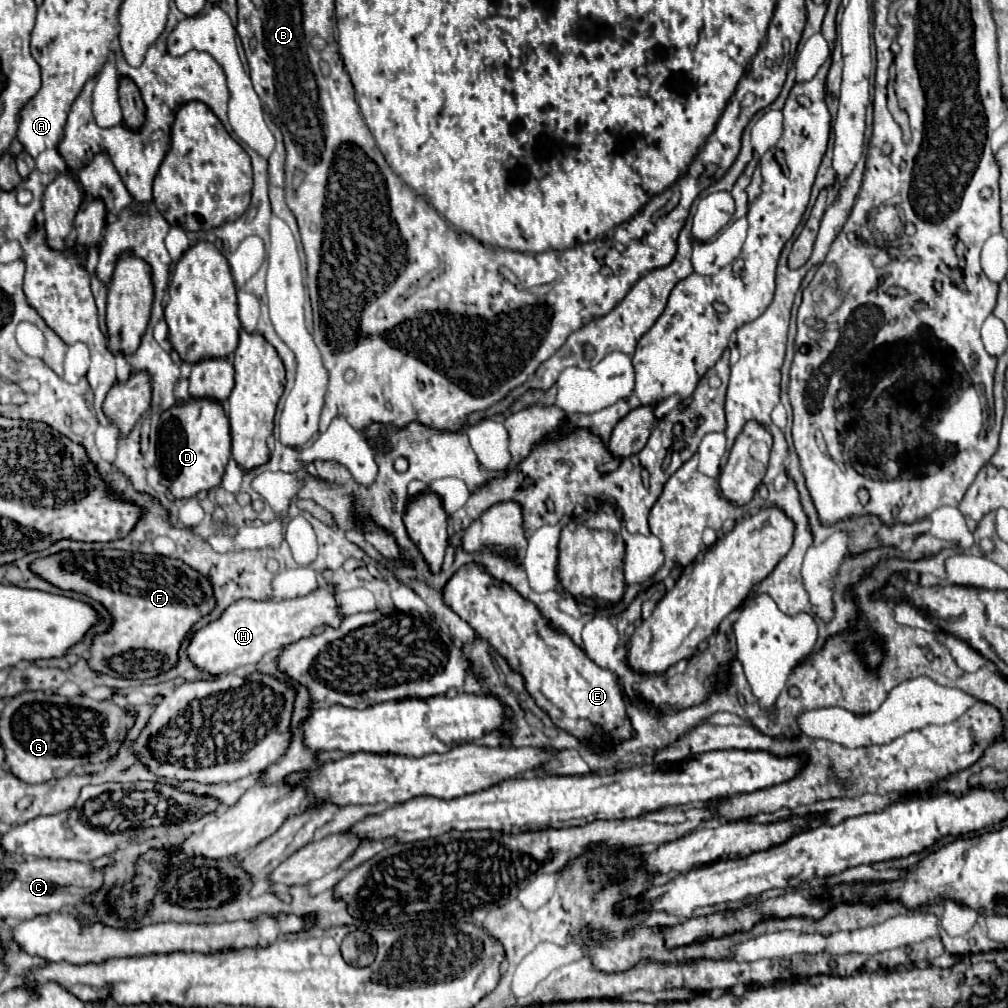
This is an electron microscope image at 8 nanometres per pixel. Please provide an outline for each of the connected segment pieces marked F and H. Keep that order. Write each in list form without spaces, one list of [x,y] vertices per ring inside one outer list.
[[[98,550],[98,552],[60,552],[56,556],[40,558],[32,564],[32,570],[48,580],[50,584],[62,590],[74,590],[86,594],[98,602],[102,602],[112,616],[116,618],[110,632],[96,636],[90,650],[90,666],[96,672],[114,676],[114,678],[154,678],[162,672],[168,672],[178,664],[178,650],[186,640],[192,626],[206,614],[216,608],[212,582],[202,576],[198,570],[190,568],[186,562],[164,558],[164,556],[148,556],[140,552],[124,552],[124,550]]]
[[[326,584],[308,596],[292,600],[238,600],[216,622],[198,630],[188,646],[190,660],[204,672],[222,674],[242,666],[258,664],[268,652],[286,648],[302,638],[318,634],[326,626],[338,626],[342,614],[336,602],[336,588]]]

